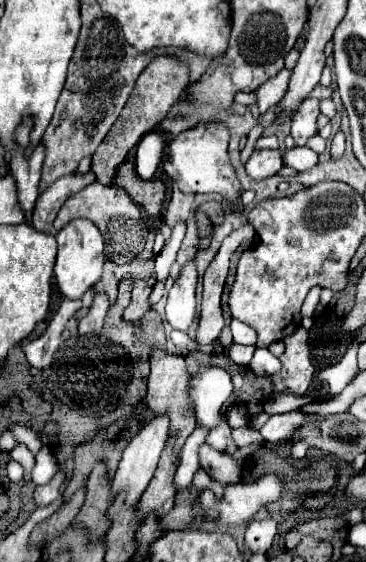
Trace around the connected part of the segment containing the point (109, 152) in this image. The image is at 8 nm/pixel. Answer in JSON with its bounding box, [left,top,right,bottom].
[91,56,189,186]

